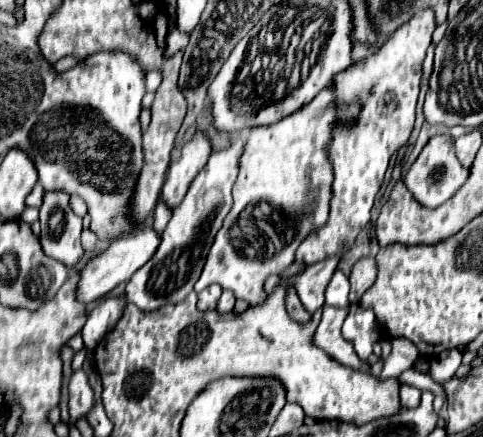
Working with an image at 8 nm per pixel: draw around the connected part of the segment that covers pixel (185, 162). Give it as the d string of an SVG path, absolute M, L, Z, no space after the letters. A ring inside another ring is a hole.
M195 133L195 137L183 145L181 157L179 161L169 165L167 179L163 185L161 197L163 203L167 203L167 207L175 209L183 201L183 197L187 195L185 191L191 187L189 183L193 183L197 173L205 167L209 153L211 153L211 145L203 133Z

